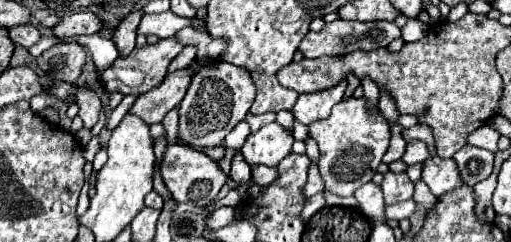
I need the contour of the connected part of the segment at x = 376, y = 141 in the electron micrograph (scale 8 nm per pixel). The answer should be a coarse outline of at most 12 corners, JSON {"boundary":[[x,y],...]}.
{"boundary":[[364,97],[308,131],[324,185],[340,197],[372,181],[390,125]]}

